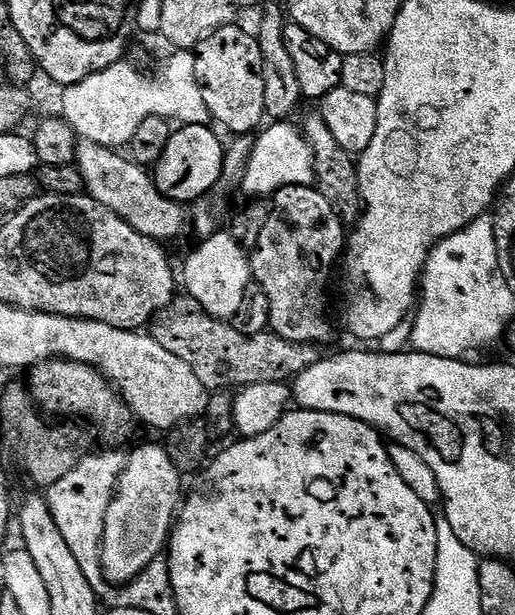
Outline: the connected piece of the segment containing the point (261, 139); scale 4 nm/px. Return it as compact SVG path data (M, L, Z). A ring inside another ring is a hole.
M278 120L267 125L257 135L254 143L254 151L242 174L240 190L246 194L252 194L255 199L265 199L285 186L314 186L314 153L306 142L306 135L297 125L286 120ZM263 133L263 134L262 134ZM262 134L262 135L261 135Z

